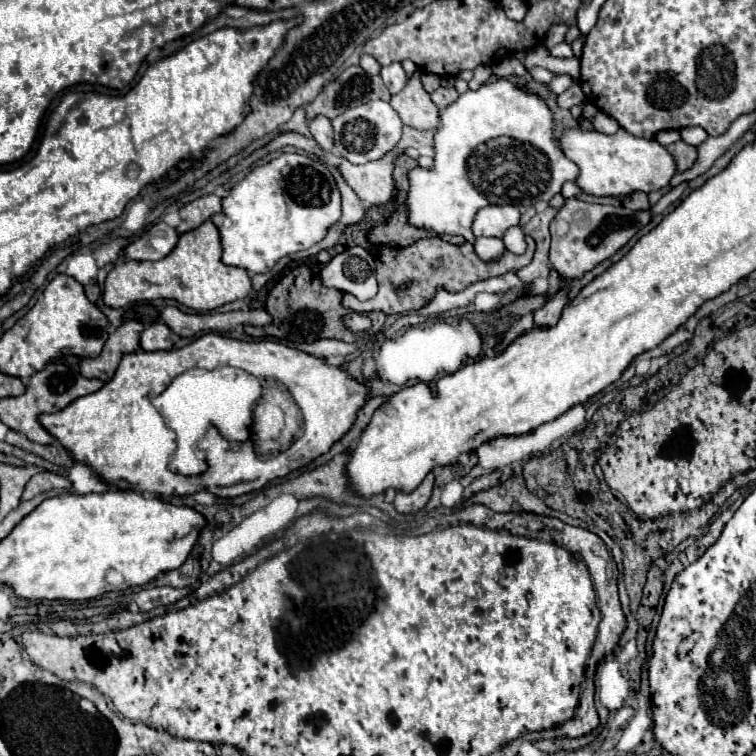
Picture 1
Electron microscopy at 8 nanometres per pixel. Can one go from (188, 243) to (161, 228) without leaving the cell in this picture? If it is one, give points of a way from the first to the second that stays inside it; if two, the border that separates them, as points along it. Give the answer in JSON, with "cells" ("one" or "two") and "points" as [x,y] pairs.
{"cells":"two","points":[[120,259],[138,260],[139,262],[161,260],[161,258],[165,258],[175,249],[175,246],[179,243],[180,235]]}

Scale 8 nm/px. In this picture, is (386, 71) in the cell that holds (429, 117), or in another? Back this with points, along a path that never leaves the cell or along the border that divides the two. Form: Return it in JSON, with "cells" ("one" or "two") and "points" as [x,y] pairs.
{"cells":"two","points":[[392,95],[401,92],[401,90],[403,90],[403,88],[405,88],[405,86],[407,85],[408,79]]}

